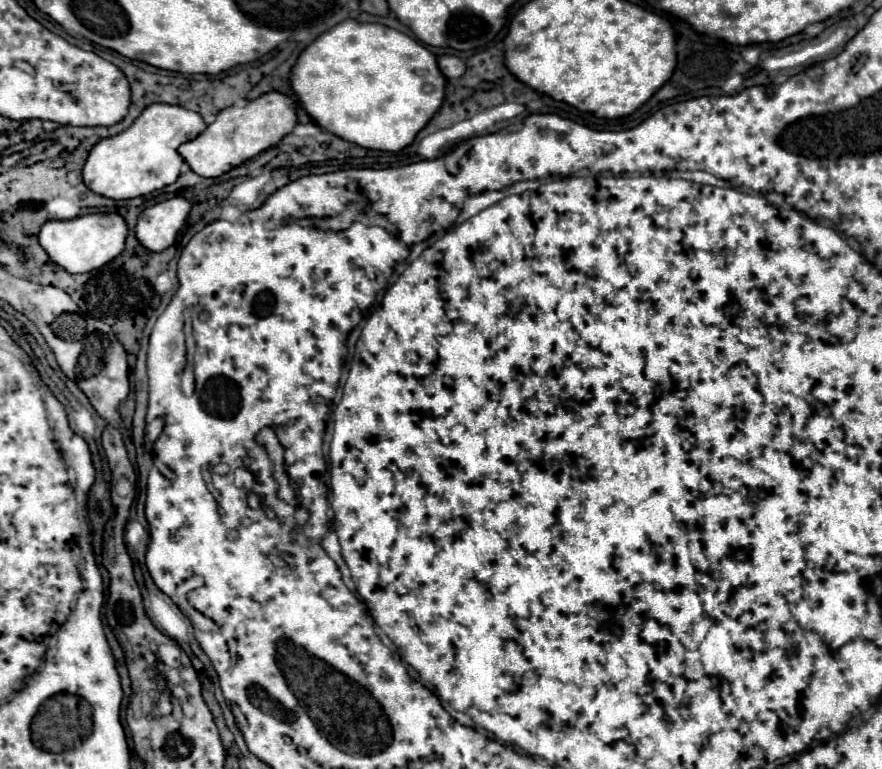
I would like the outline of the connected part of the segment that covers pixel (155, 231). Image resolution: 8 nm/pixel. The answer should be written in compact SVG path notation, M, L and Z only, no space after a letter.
M176 196L146 208L138 216L136 238L152 252L162 252L176 242L178 232L186 224L192 206L186 198Z

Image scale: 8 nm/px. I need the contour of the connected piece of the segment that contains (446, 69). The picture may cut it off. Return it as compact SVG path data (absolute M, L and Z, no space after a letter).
M440 56L438 66L446 78L460 78L466 72L466 64L458 56Z

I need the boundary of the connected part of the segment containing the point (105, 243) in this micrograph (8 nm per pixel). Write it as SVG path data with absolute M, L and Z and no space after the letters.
M84 214L72 220L48 220L40 230L40 244L50 258L72 274L102 268L126 246L128 226L120 214Z

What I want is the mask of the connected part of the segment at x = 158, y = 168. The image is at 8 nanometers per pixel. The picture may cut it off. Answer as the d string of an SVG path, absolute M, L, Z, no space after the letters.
M152 104L134 120L124 132L100 140L84 164L84 184L106 198L128 200L160 190L168 184L174 184L180 176L184 158L178 154L178 146L194 140L206 128L206 122L200 114L172 104Z

